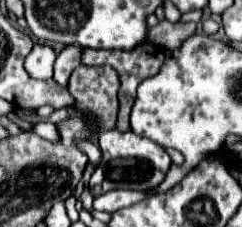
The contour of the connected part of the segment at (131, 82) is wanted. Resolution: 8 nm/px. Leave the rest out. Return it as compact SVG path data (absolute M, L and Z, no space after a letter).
M144 43L134 51L94 51L86 49L82 55L84 65L98 65L108 63L112 65L120 75L120 109L118 109L118 121L116 129L130 131L130 109L134 105L136 89L146 79L158 73L158 69L164 65L164 51L152 43Z

